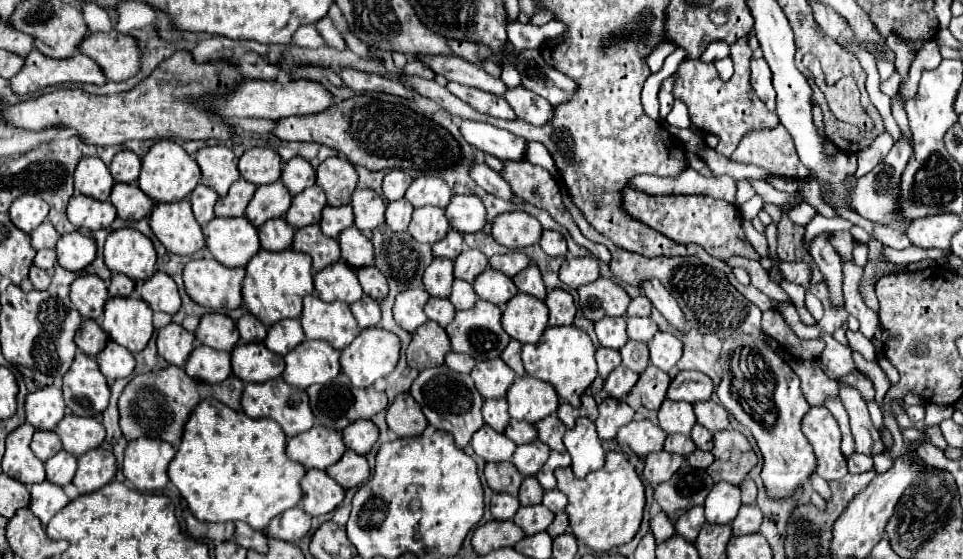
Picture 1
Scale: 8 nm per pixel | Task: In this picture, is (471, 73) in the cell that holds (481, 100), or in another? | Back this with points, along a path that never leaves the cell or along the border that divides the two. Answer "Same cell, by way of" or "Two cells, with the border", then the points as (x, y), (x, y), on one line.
Two cells, with the border (448, 82), (460, 83), (461, 85), (476, 87), (477, 89), (488, 91), (489, 93), (495, 95), (504, 96)

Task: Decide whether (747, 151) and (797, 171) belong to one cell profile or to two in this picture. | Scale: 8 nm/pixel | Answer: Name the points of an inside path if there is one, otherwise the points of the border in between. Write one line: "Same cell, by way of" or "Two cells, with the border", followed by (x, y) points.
Same cell, by way of (750, 145)

